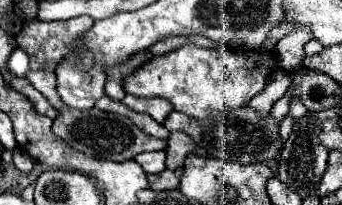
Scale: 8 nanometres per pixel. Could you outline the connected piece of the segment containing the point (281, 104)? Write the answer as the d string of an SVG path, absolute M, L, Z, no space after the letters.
M289 87L289 91L287 91L287 93L273 105L273 109L271 109L271 113L275 115L273 119L277 119L277 123L281 123L281 119L289 113L289 101L291 101L291 95L289 95L289 93L291 93L291 87Z

